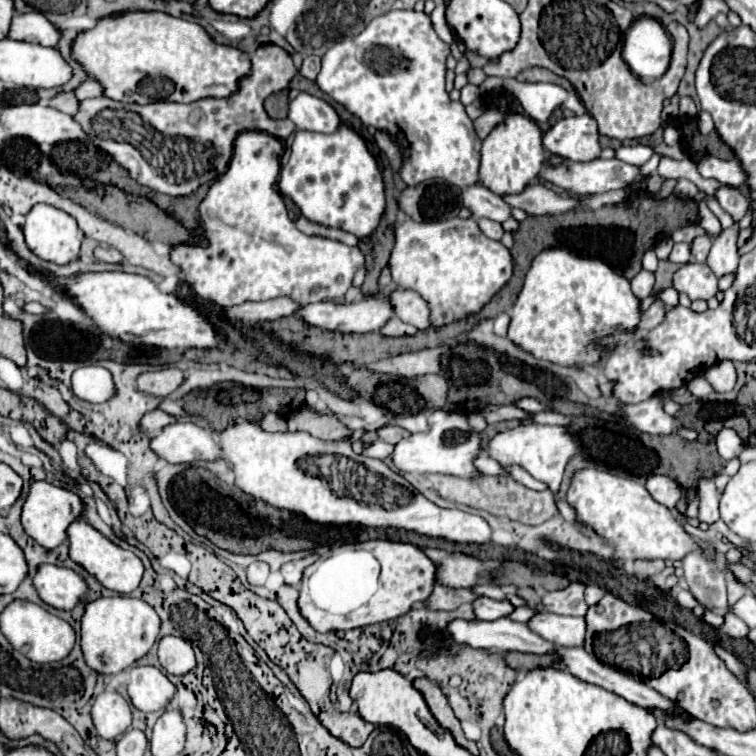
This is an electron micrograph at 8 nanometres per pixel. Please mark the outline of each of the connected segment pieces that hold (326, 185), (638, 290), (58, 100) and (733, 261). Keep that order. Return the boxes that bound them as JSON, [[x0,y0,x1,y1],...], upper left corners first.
[[278,124,386,238],[630,270,654,300],[52,92,78,116],[708,222,738,278]]

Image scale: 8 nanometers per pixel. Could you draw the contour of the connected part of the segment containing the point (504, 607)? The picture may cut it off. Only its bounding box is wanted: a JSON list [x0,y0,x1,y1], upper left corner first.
[474,596,514,620]

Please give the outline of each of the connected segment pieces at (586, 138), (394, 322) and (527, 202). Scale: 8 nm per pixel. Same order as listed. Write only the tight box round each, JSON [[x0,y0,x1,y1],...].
[[544,114,600,162],[380,318,418,336],[504,184,580,216]]

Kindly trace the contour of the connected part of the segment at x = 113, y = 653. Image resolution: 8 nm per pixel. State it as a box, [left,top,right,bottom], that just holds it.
[82,598,160,674]

